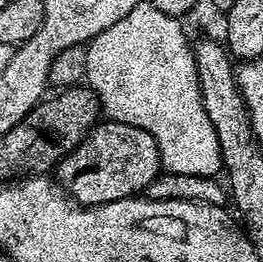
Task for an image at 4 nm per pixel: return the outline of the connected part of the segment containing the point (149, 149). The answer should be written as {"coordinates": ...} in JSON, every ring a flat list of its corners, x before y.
{"coordinates":[[109,120,99,121,77,148,57,165,58,182,63,191,79,206,103,206,121,198,138,196,163,169,156,140,142,128]]}

